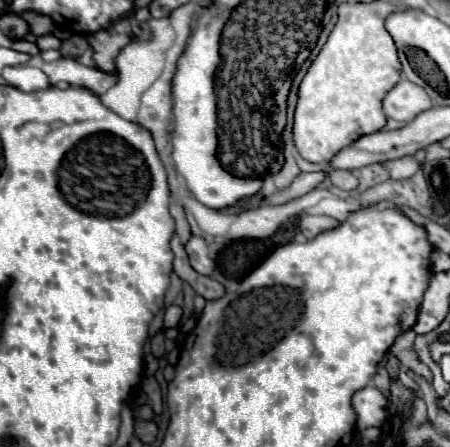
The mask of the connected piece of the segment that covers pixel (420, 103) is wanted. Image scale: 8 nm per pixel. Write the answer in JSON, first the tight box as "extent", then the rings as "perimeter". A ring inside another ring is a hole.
{"extent":[384,80,432,122],"perimeter":[[[400,80],[384,98],[386,116],[400,122],[410,122],[430,108],[432,100],[428,100],[426,90],[408,80]]]}

